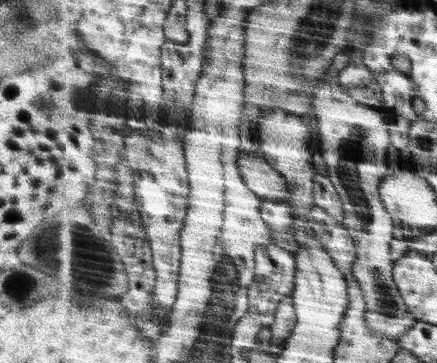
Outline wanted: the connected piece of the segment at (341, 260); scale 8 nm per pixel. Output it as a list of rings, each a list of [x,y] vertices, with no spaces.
[[[315,207],[315,211],[311,213],[311,219],[313,219],[315,233],[338,266],[345,274],[354,273],[358,255],[355,239],[351,237],[349,229],[321,207]]]

